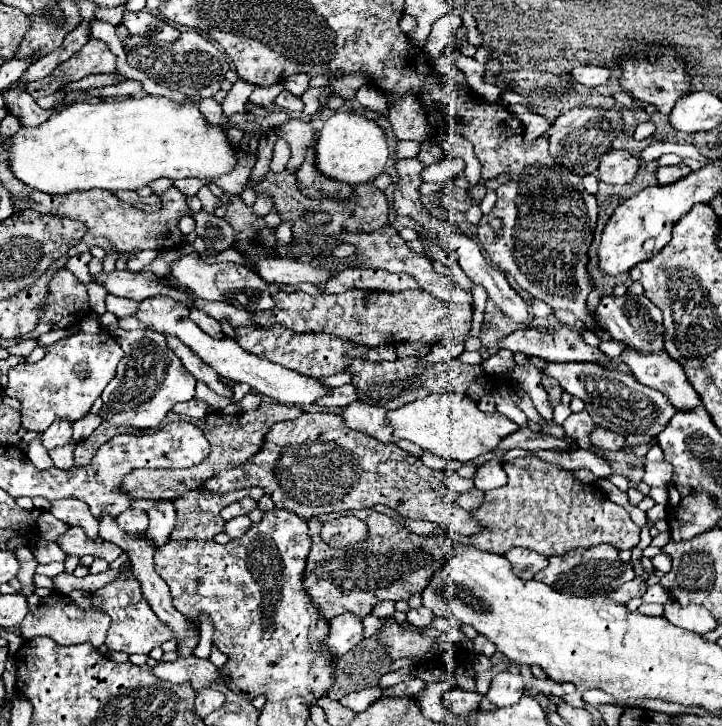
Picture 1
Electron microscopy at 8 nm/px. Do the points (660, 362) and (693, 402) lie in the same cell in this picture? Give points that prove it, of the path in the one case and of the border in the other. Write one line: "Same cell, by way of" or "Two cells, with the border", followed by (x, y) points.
Same cell, by way of (678, 380)

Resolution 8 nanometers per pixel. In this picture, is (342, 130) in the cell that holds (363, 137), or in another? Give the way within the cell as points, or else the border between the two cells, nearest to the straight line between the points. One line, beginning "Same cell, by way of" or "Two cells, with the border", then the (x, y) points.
Same cell, by way of (353, 132)

